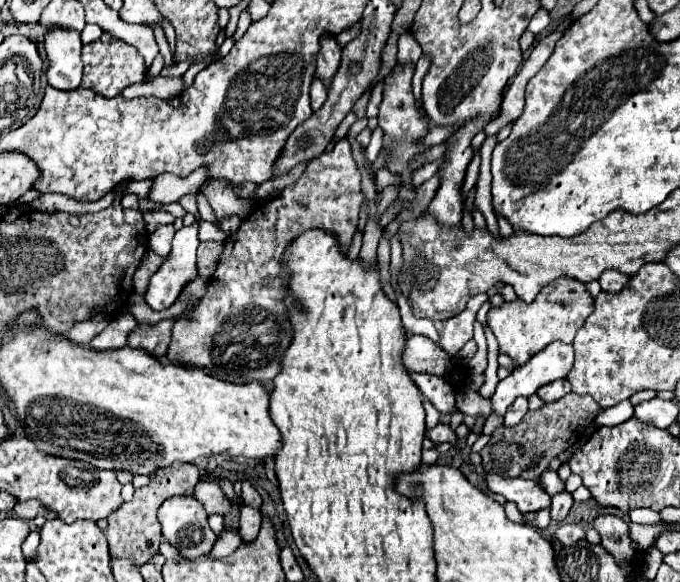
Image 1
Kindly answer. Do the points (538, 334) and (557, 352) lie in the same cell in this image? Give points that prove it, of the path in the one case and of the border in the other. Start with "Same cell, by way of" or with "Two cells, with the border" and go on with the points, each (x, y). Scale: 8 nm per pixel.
Two cells, with the border (515, 366), (521, 367), (533, 355), (542, 351), (551, 343), (562, 341), (566, 344), (573, 344)

